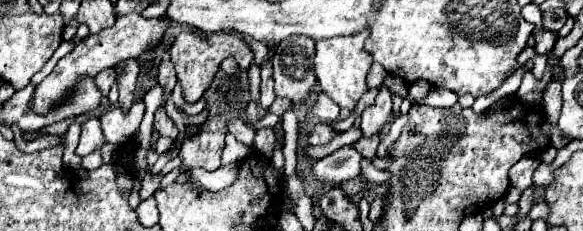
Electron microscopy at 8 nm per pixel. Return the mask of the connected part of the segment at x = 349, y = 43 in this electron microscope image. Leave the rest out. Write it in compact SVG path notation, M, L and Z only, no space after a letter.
M368 32L352 34L352 36L336 36L326 40L316 40L316 54L314 54L314 72L322 86L322 92L326 92L340 108L354 110L356 102L362 98L366 88L366 74L372 64L372 56L364 52L364 40L368 38Z

